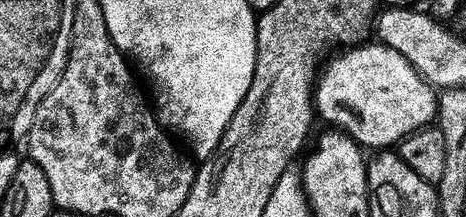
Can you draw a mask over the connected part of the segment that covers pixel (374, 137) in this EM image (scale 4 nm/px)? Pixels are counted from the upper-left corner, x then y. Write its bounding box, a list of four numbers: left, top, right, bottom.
[315,45,439,149]

